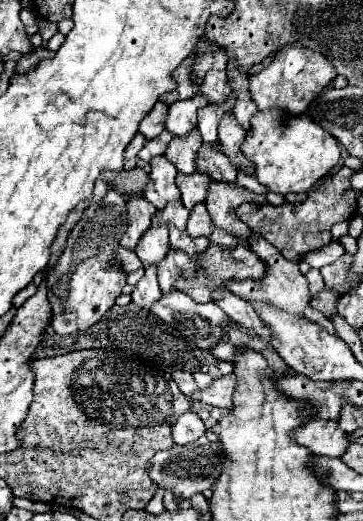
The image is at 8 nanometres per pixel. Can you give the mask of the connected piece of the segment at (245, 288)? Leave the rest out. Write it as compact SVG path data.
M251 236L251 244L249 244L251 250L255 250L255 254L267 262L269 270L267 270L267 276L259 282L253 282L253 280L229 280L227 282L227 288L247 300L247 302L267 302L267 304L273 304L275 308L279 310L285 310L285 312L291 312L293 316L303 316L305 314L305 308L309 306L311 302L311 292L309 292L309 282L307 278L299 272L299 266L297 264L291 264L289 260L283 260L283 256L279 254L279 250L275 246L271 246L267 240L263 240L261 236Z

